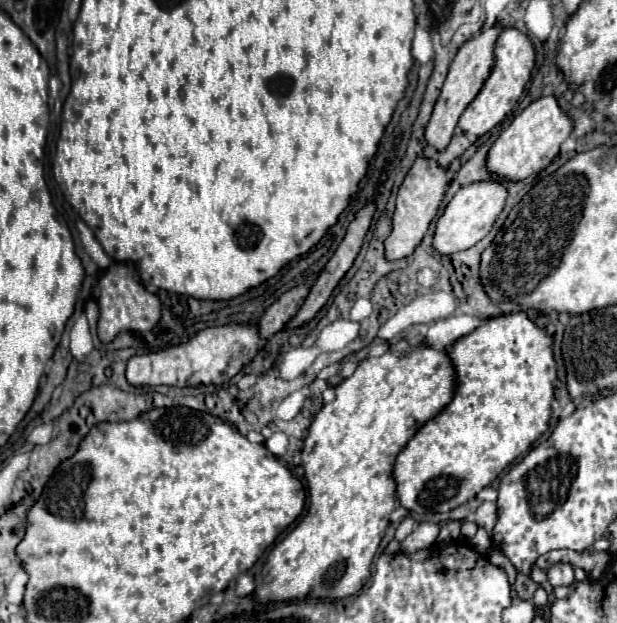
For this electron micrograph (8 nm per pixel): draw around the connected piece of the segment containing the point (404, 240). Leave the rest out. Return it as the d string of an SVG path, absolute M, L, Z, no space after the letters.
M416 158L414 166L410 168L410 172L406 174L404 182L398 188L396 210L394 210L394 216L392 216L392 232L384 240L384 256L386 256L386 260L390 260L390 262L400 260L400 258L406 258L406 256L410 256L414 252L414 248L424 238L432 218L438 214L438 206L442 202L442 196L444 196L446 188L448 188L446 170L440 168L434 160Z

